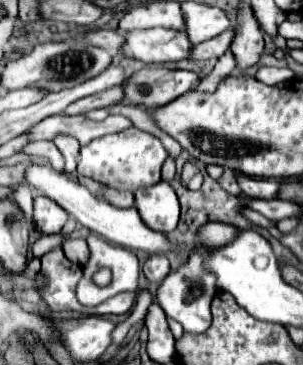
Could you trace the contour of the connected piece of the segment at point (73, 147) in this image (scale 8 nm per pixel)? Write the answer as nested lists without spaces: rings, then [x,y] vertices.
[[[59,135],[53,143],[59,147],[59,151],[61,151],[63,157],[65,157],[65,171],[67,171],[67,173],[75,173],[77,157],[79,157],[79,147],[81,147],[81,145],[77,143],[77,139],[67,137],[67,135]]]

